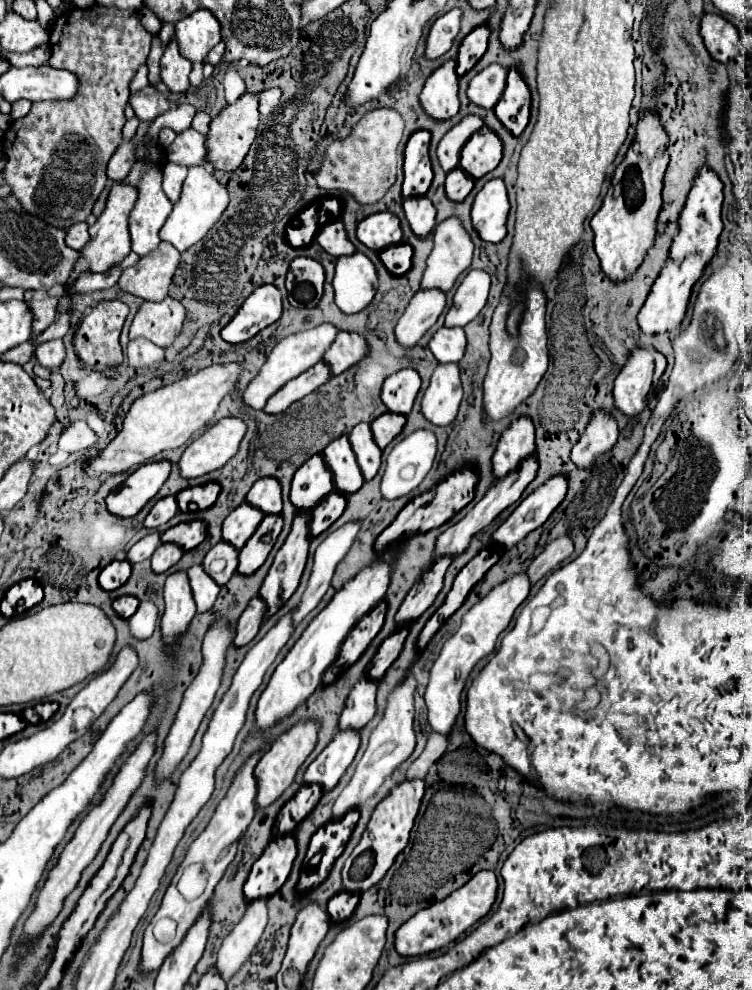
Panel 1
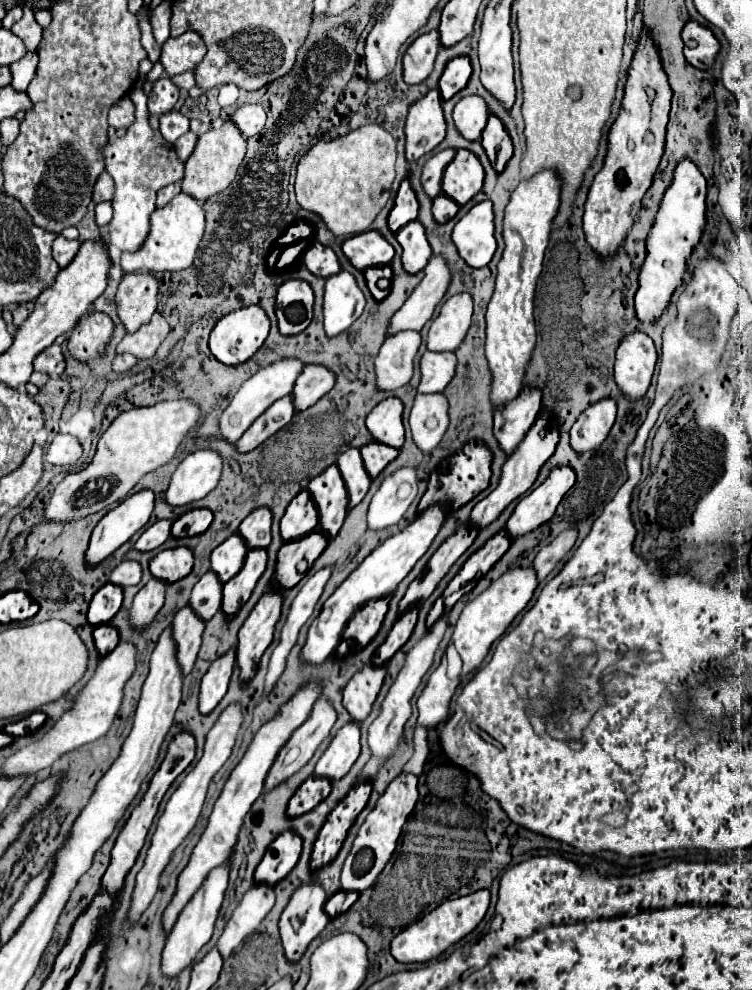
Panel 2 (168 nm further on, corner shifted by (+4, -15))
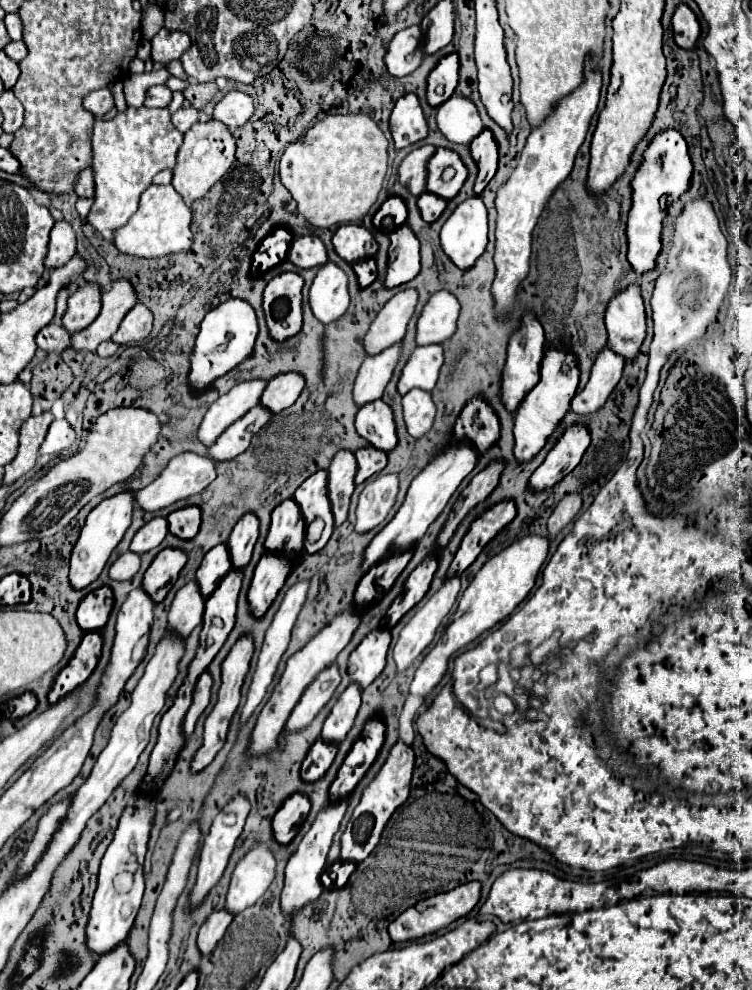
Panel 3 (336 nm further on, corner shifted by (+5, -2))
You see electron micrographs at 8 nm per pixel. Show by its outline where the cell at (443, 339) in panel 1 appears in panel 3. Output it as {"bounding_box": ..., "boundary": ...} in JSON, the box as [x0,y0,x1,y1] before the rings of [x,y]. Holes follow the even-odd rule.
{"bounding_box":[397,345,443,395],"boundary":[[[441,345],[417,347],[409,355],[409,359],[407,359],[407,363],[401,371],[401,377],[399,377],[399,383],[397,383],[399,395],[405,395],[413,387],[423,389],[423,391],[431,391],[437,383],[441,365],[443,365]]]}

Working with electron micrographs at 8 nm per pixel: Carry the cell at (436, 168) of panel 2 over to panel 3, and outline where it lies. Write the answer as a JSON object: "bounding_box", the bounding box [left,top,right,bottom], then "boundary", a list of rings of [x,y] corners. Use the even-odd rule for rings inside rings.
{"bounding_box":[397,145,435,197],"boundary":[[[423,145],[413,149],[399,165],[397,181],[405,185],[415,197],[425,191],[425,179],[427,179],[427,159],[435,153],[435,147]]]}

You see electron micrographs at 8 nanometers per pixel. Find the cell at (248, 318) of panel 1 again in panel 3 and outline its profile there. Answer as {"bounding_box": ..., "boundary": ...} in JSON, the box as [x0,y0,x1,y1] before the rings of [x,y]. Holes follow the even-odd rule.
{"bounding_box":[187,299,257,391],"boundary":[[[229,299],[219,307],[211,309],[197,335],[195,347],[191,351],[191,367],[187,373],[187,385],[191,391],[205,391],[215,379],[223,377],[227,371],[235,369],[253,353],[253,343],[257,339],[257,317],[253,307],[243,299]]]}

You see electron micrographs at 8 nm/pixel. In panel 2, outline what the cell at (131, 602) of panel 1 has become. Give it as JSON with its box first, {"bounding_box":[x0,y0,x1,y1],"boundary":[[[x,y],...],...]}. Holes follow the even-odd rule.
{"bounding_box":[94,624,120,656],"boundary":[[[112,624],[96,626],[96,628],[94,628],[94,642],[96,642],[96,648],[98,648],[100,656],[106,656],[106,654],[112,652],[112,650],[118,646],[118,642],[120,642],[118,630],[116,630]]]}

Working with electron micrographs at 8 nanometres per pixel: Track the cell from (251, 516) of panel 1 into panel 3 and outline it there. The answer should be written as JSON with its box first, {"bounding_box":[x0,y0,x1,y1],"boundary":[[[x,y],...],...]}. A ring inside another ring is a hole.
{"bounding_box":[195,545,231,599],"boundary":[[[227,545],[213,547],[201,561],[195,581],[199,583],[199,593],[207,599],[215,587],[223,581],[223,577],[231,571],[231,559],[227,559]]]}

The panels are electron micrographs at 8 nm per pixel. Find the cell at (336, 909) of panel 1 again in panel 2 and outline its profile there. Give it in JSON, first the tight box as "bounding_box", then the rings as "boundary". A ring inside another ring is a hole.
{"bounding_box":[326,890,358,918],"boundary":[[[338,890],[334,896],[328,898],[326,902],[326,912],[330,918],[338,918],[340,914],[348,912],[350,906],[358,900],[358,894],[356,892],[344,892],[344,890]]]}

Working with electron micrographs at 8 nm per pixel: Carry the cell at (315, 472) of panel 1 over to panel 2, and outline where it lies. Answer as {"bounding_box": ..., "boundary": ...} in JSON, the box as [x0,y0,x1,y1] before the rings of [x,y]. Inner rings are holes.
{"bounding_box":[280,490,320,542],"boundary":[[[308,490],[298,492],[294,500],[288,504],[286,514],[280,522],[280,534],[284,542],[310,534],[316,528],[316,520],[320,518],[316,516],[316,504],[312,504],[310,492]]]}

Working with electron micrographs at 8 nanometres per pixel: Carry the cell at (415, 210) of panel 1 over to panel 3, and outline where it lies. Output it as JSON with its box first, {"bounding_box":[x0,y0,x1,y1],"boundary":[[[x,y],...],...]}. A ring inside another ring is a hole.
{"bounding_box":[385,225,419,289],"boundary":[[[407,225],[395,229],[389,237],[391,237],[391,247],[389,247],[389,267],[385,275],[385,287],[393,289],[417,277],[419,241]]]}

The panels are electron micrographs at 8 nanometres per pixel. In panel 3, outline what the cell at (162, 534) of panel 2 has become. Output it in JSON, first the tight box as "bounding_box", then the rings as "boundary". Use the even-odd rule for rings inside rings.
{"bounding_box":[129,517,169,555],"boundary":[[[163,517],[151,519],[145,527],[141,527],[141,529],[135,533],[129,551],[137,553],[137,555],[143,555],[143,553],[155,549],[155,547],[165,539],[167,531],[169,531],[167,519],[163,519]]]}

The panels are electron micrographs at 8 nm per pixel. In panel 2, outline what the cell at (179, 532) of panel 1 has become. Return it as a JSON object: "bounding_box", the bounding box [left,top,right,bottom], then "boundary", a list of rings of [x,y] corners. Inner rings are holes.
{"bounding_box":[150,546,194,582],"boundary":[[[180,546],[180,548],[162,550],[160,554],[156,554],[150,560],[150,572],[156,578],[162,578],[166,582],[176,582],[188,576],[188,572],[192,570],[192,564],[194,564],[192,550],[186,546]]]}

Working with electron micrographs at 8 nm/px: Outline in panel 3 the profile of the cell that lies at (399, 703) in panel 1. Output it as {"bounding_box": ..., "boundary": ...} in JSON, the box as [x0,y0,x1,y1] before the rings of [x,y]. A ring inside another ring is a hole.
{"bounding_box":[393,577,461,671],"boundary":[[[459,577],[447,579],[443,583],[443,587],[401,629],[397,645],[393,649],[393,659],[395,659],[399,671],[405,671],[433,641],[439,623],[451,611],[451,607],[457,599],[459,589],[461,589]]]}

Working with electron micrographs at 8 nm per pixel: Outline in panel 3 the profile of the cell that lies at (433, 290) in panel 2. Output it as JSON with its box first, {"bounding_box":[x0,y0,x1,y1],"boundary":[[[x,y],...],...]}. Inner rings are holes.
{"bounding_box":[363,289,417,355],"boundary":[[[405,289],[403,293],[397,293],[373,319],[369,333],[365,335],[363,347],[365,353],[377,355],[385,351],[387,347],[399,343],[405,335],[407,323],[415,311],[417,305],[417,291]]]}

